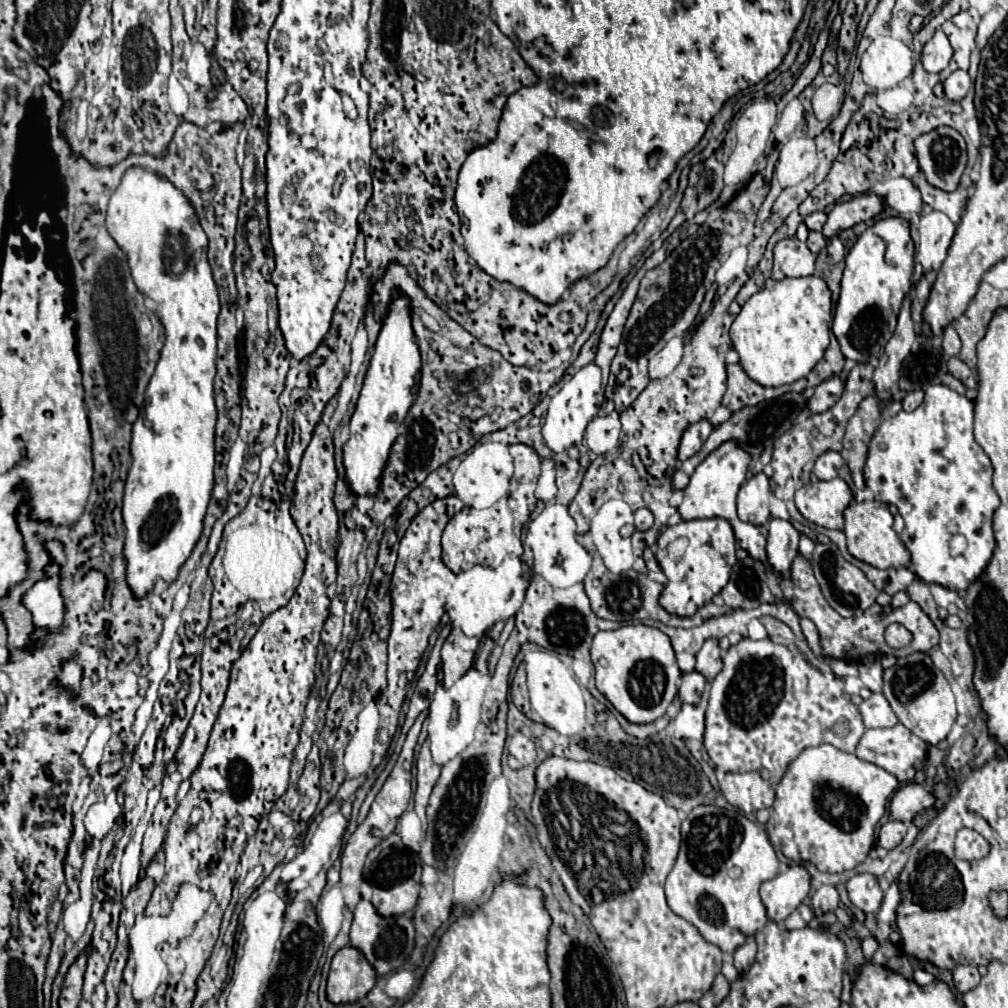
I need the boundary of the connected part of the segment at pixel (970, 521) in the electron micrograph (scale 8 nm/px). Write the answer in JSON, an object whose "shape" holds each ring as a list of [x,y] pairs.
{"shape":[[[928,386],[926,390],[926,398],[922,402],[920,408],[916,408],[914,412],[904,412],[900,410],[896,416],[890,416],[886,420],[882,420],[880,428],[876,430],[874,438],[870,440],[870,450],[868,450],[868,460],[866,460],[866,466],[864,466],[864,478],[866,478],[866,486],[874,492],[874,498],[878,502],[886,502],[886,504],[894,504],[900,512],[900,516],[904,518],[904,532],[902,532],[902,542],[904,546],[908,548],[910,552],[910,564],[912,564],[912,570],[916,574],[918,580],[922,582],[928,582],[928,584],[938,584],[938,586],[944,586],[944,588],[950,588],[950,590],[956,590],[956,592],[964,592],[968,590],[968,586],[976,580],[976,574],[982,576],[984,568],[980,562],[978,562],[978,530],[984,530],[984,522],[992,522],[992,516],[996,512],[996,508],[1000,506],[1000,498],[998,494],[994,492],[992,488],[992,462],[990,458],[986,456],[986,452],[978,446],[978,442],[974,440],[972,436],[972,426],[974,426],[974,404],[966,398],[966,396],[960,396],[958,392],[950,390],[948,386]]]}

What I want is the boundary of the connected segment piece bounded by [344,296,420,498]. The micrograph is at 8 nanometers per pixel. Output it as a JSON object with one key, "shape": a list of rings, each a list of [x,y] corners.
{"shape":[[[398,296],[380,330],[360,398],[350,418],[350,440],[344,444],[344,468],[350,494],[374,496],[382,482],[382,470],[386,468],[390,448],[398,438],[398,424],[406,418],[414,394],[420,388],[420,352],[410,324],[410,308],[404,296]]]}

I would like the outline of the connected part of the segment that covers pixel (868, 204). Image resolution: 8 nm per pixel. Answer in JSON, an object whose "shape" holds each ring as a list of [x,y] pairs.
{"shape":[[[862,194],[858,198],[846,200],[846,202],[838,202],[832,212],[828,214],[828,220],[824,224],[822,234],[826,238],[836,236],[838,232],[852,228],[858,222],[866,222],[870,218],[874,218],[880,210],[882,210],[882,198],[876,194]]]}

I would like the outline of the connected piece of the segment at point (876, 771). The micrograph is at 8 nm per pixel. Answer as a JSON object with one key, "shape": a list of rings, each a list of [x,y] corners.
{"shape":[[[830,744],[806,748],[776,784],[776,800],[770,808],[770,820],[766,822],[768,838],[774,848],[780,848],[782,854],[794,862],[812,862],[822,872],[854,870],[876,844],[876,826],[898,788],[900,782],[892,774],[872,762],[860,760],[856,754],[838,750]]]}

